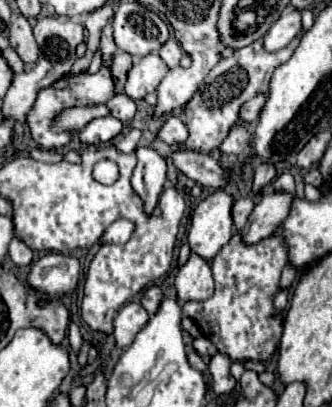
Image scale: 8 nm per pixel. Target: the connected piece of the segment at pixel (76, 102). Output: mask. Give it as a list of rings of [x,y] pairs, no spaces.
[[[100,68],[96,74],[68,76],[68,108],[106,104],[114,96],[114,82],[108,68]]]

